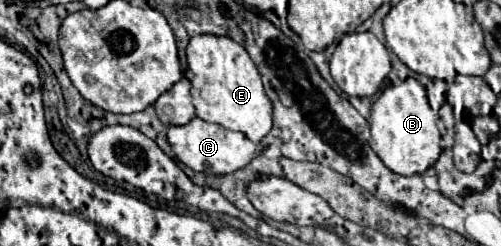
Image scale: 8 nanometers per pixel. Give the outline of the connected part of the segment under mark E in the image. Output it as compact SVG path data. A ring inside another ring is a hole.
M217 35L193 37L187 45L187 63L197 117L231 131L239 131L255 143L259 143L271 131L271 101L263 91L261 75L255 63L239 43L235 43L231 37Z

